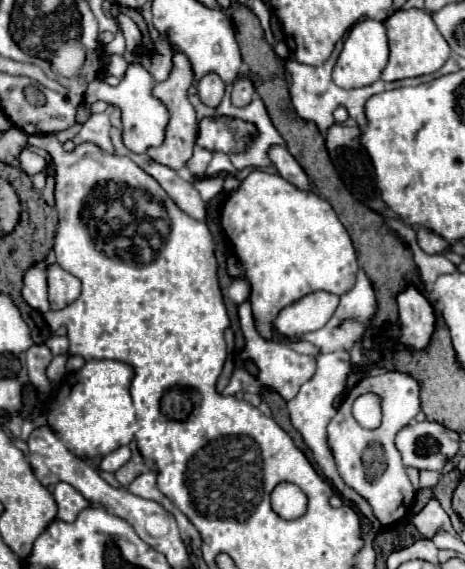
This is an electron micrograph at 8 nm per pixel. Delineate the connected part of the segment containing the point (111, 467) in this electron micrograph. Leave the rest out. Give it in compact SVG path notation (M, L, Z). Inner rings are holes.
M120 447L118 451L106 455L106 457L100 461L100 471L116 473L128 459L130 459L130 449L128 449L128 447Z

